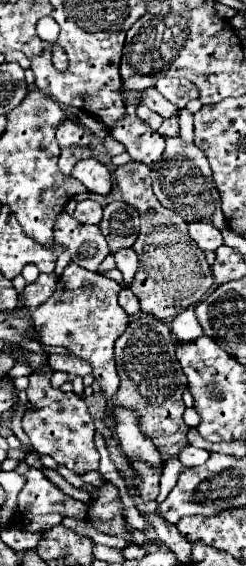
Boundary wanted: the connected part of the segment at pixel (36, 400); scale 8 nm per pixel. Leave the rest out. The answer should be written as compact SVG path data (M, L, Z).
M36 371L30 375L28 385L30 405L38 405L38 413L26 413L22 419L22 427L28 433L34 449L40 455L50 455L58 465L72 469L76 475L84 475L88 471L98 469L98 451L94 447L94 419L88 413L86 401L82 401L76 393L64 395L64 391L54 389L50 379L44 373Z

